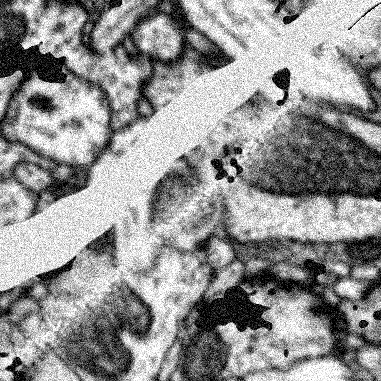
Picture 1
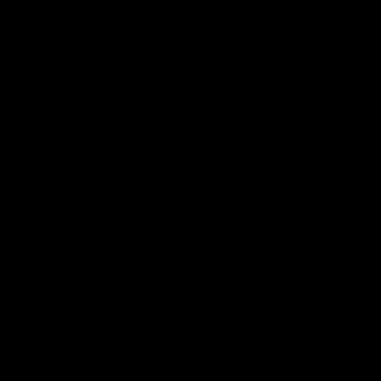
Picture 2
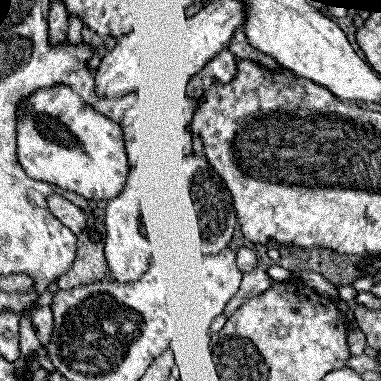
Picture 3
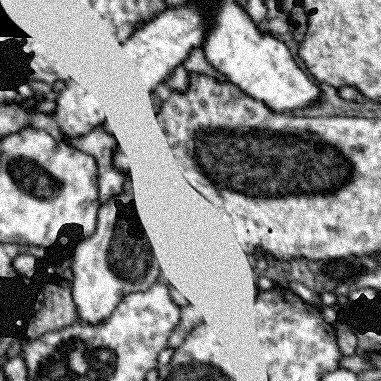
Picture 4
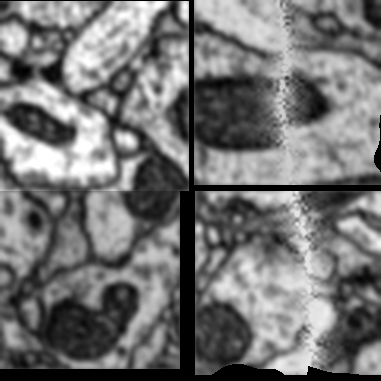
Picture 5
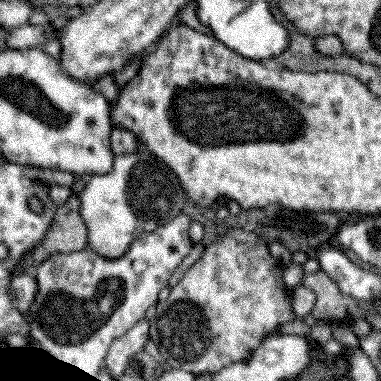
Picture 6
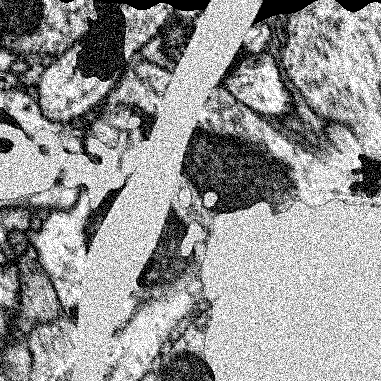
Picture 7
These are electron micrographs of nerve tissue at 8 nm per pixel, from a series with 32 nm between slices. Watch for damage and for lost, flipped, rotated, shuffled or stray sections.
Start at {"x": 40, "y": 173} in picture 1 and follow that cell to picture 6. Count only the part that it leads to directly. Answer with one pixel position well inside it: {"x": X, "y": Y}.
{"x": 59, "y": 194}

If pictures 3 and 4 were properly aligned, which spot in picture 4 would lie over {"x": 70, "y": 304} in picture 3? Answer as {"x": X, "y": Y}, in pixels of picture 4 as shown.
{"x": 40, "y": 351}

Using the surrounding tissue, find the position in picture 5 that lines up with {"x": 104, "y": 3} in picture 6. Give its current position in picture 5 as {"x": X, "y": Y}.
{"x": 88, "y": 26}

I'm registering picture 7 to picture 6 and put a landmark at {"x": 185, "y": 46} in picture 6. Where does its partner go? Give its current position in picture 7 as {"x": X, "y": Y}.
{"x": 149, "y": 83}

